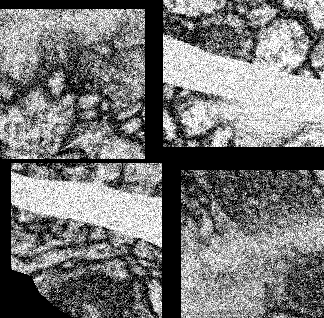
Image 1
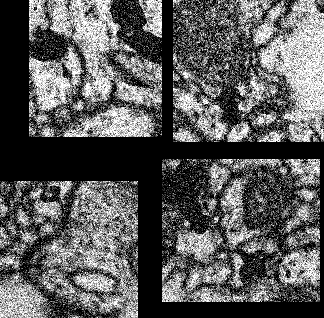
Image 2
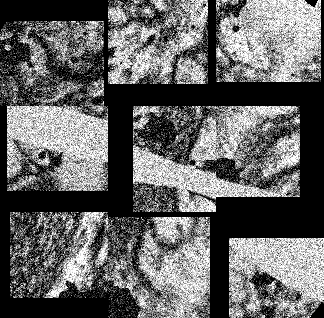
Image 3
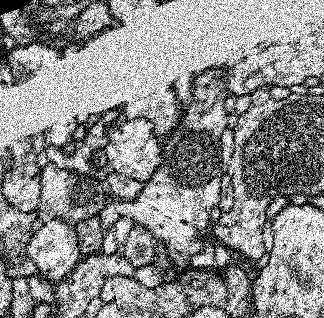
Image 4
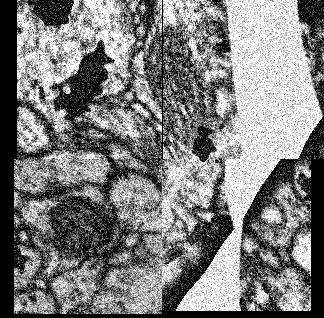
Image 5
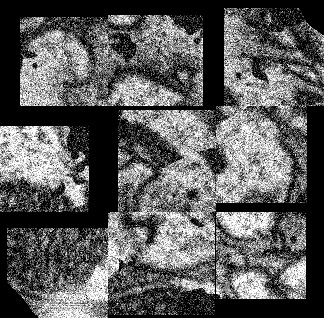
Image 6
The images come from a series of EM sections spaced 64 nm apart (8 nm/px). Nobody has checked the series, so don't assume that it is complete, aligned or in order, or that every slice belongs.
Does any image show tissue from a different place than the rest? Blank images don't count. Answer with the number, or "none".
6

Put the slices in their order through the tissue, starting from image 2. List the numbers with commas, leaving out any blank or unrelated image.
2, 5, 4, 1, 3

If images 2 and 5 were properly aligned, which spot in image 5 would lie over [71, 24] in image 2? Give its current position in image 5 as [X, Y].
[26, 90]

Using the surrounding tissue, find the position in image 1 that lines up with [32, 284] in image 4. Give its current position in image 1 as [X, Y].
[319, 62]

